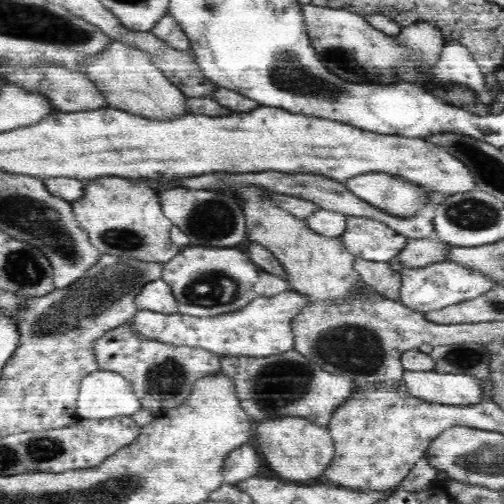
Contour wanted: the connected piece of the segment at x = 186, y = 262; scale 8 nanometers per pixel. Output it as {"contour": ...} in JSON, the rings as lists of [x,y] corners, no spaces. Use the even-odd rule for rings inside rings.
{"contour":[[[182,247],[164,263],[163,277],[178,302],[177,313],[190,317],[218,317],[238,313],[258,297],[255,283],[260,268],[242,250],[235,247]]]}

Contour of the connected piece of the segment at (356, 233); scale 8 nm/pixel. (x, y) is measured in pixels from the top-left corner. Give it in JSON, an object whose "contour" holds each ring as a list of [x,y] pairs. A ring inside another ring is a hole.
{"contour":[[[355,216],[346,217],[344,232],[338,237],[355,257],[363,258],[366,261],[386,263],[396,261],[400,252],[406,248],[409,239],[379,220]]]}

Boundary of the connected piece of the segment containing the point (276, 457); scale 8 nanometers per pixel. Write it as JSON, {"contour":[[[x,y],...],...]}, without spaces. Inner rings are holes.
{"contour":[[[275,416],[264,418],[257,426],[260,452],[276,476],[288,482],[306,484],[324,476],[323,472],[333,460],[333,440],[329,429],[302,416]]]}

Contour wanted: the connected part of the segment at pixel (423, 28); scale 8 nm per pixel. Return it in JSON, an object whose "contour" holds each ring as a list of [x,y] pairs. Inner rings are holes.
{"contour":[[[418,22],[392,37],[396,37],[398,43],[414,49],[424,65],[434,66],[438,62],[440,50],[444,48],[443,38],[432,23]]]}

